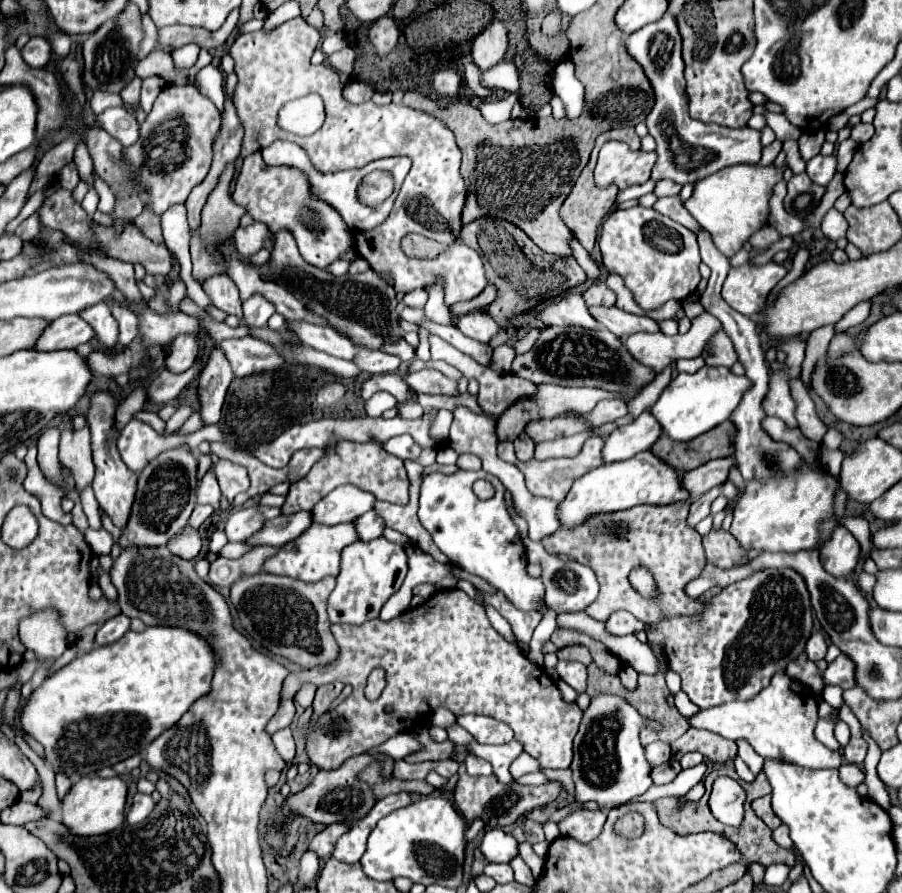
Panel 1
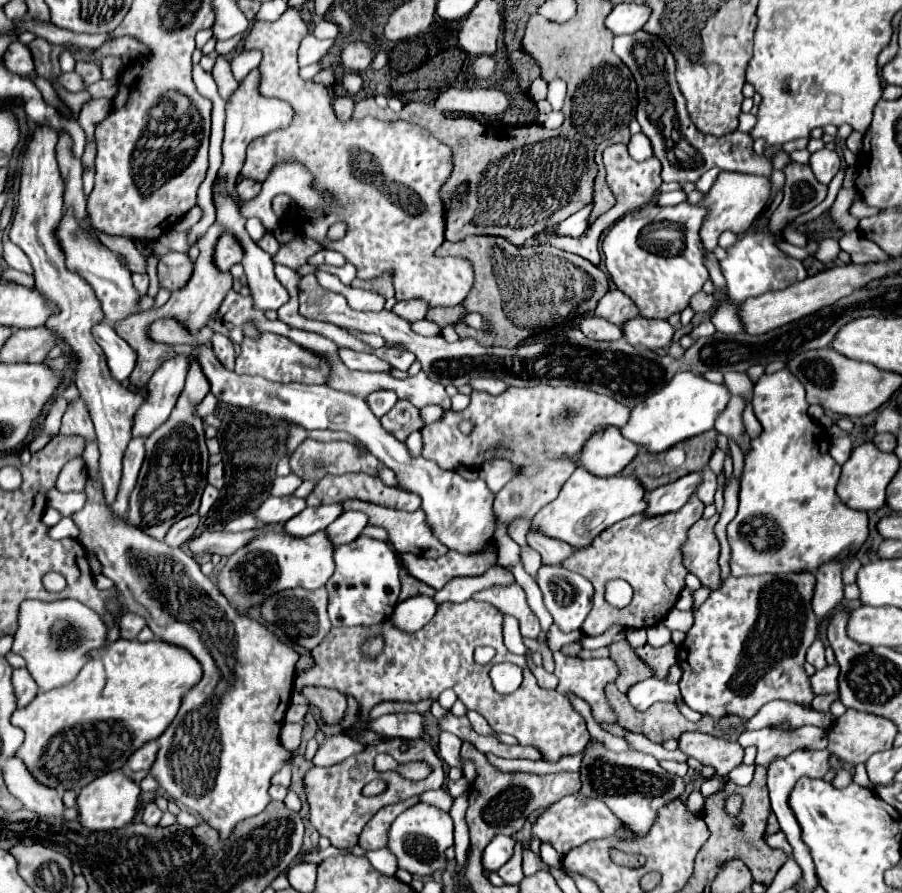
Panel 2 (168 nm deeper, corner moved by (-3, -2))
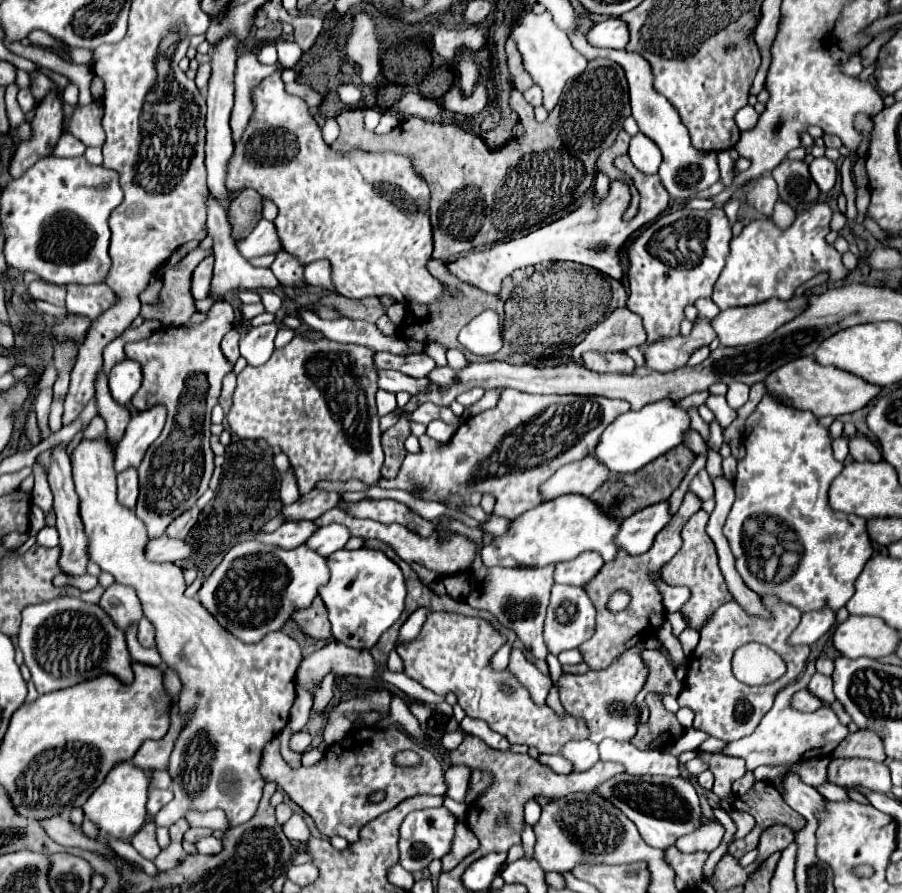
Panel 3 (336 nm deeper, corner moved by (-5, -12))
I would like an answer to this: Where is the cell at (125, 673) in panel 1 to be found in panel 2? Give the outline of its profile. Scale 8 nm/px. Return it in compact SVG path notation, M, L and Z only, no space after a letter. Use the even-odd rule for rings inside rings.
M119 638L117 642L105 646L101 652L93 652L91 660L79 670L73 682L53 688L45 694L37 694L31 704L13 712L11 724L25 730L25 742L15 752L15 756L23 760L23 764L39 784L57 792L73 790L79 794L83 786L87 786L101 774L119 770L129 760L129 756L145 742L159 738L177 714L181 696L193 684L197 684L199 678L201 666L183 648L167 646L161 640L143 644L137 640Z

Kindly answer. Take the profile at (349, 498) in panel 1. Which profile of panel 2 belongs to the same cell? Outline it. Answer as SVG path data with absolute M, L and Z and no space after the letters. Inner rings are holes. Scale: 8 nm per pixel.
M325 504L321 508L305 508L291 520L283 524L283 530L291 536L309 536L317 530L325 530L339 514L343 512L341 504Z

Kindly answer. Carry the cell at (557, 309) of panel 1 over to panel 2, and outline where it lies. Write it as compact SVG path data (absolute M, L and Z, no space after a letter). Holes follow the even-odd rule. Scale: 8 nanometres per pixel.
M593 314L585 316L579 324L581 332L589 338L589 340L605 340L605 342L613 342L623 338L623 330L615 324L609 324L607 320L597 320Z

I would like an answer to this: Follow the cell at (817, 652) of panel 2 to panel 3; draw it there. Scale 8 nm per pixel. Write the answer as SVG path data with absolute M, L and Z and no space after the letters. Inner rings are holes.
M815 672L811 676L811 682L809 682L809 692L813 692L815 696L819 696L825 704L831 704L835 700L835 694L833 694L833 680L831 676L823 676L819 672Z

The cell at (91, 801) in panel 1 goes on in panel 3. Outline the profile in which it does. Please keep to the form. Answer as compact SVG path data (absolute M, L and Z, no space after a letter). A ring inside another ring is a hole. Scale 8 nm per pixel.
M131 760L117 764L111 774L107 774L105 782L91 794L91 798L83 804L85 816L101 830L119 840L131 840L133 834L143 826L147 818L145 802L149 792L149 780L143 770L139 770Z

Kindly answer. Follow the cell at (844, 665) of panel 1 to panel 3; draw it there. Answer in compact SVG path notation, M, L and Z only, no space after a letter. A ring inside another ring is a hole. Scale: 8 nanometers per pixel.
M801 688L799 692L793 694L793 708L801 710L801 712L815 712L819 708L823 708L823 700L815 698L815 694L811 694L807 688Z

